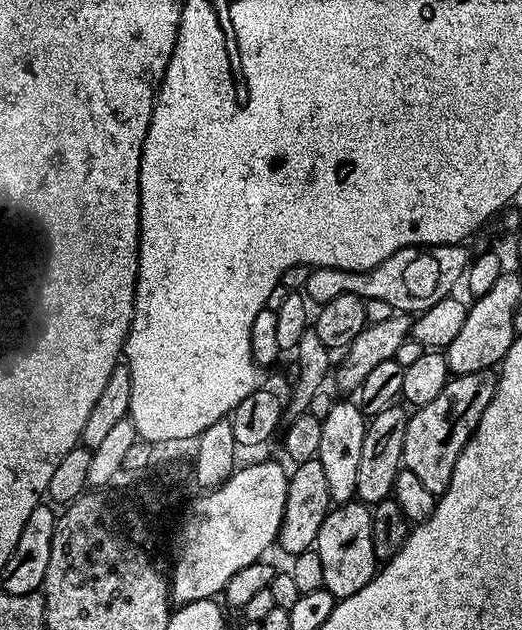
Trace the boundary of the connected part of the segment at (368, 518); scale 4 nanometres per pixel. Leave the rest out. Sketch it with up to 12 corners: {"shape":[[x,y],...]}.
{"shape":[[334,506],[314,548],[323,589],[340,601],[374,578],[373,518]]}

